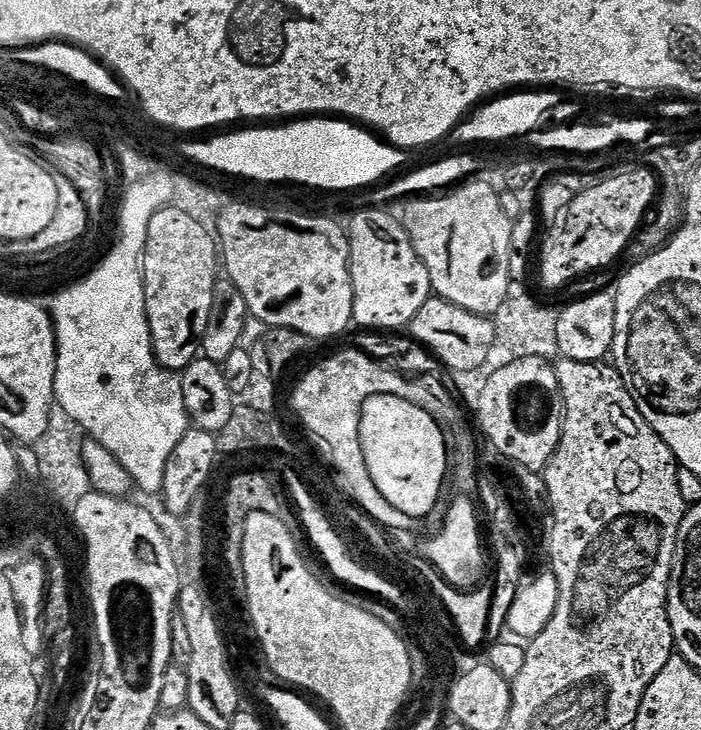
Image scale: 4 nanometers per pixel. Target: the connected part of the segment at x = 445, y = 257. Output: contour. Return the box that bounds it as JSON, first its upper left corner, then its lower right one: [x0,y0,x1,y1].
[402,178,514,318]

